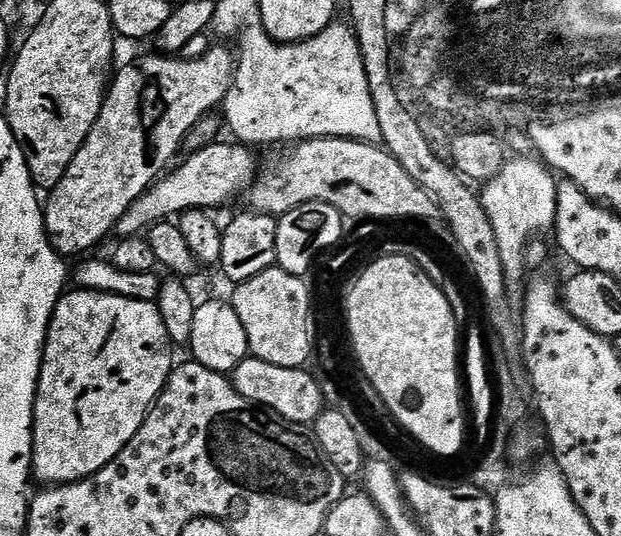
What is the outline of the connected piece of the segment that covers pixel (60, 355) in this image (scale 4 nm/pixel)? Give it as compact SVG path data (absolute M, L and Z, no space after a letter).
M80 288L71 292L64 292L51 316L31 420L31 472L36 482L44 481L42 484L47 487L84 481L108 465L137 435L147 413L167 386L173 368L173 346L152 302Z

